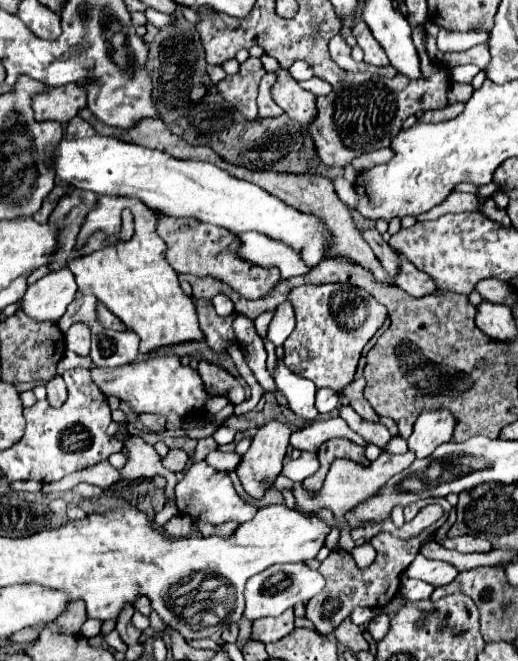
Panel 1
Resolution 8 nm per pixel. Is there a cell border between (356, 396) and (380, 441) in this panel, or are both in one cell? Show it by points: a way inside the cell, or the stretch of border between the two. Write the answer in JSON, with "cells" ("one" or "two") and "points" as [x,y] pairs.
{"cells":"two","points":[[350,405],[359,415],[361,415],[361,417],[364,417],[366,420],[376,422]]}

